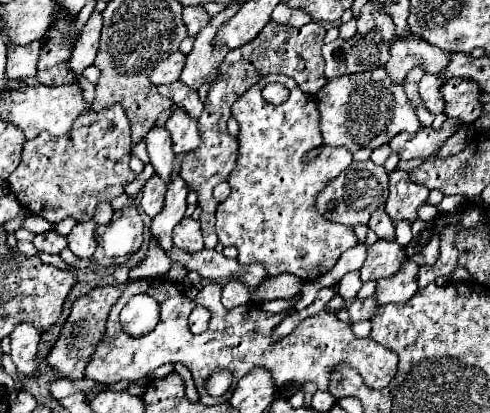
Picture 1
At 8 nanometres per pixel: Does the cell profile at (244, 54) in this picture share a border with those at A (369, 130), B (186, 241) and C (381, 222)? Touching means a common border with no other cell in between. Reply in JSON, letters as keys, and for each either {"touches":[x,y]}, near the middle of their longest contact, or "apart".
{"A":{"touches":[321,88]},"B":{"touches":[201,233]},"C":"apart"}

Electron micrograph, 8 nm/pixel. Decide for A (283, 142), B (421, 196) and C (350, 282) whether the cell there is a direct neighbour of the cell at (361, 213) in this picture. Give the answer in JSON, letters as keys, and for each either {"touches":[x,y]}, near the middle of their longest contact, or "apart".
{"A":{"touches":[320,192]},"B":{"touches":[388,189]},"C":"apart"}

